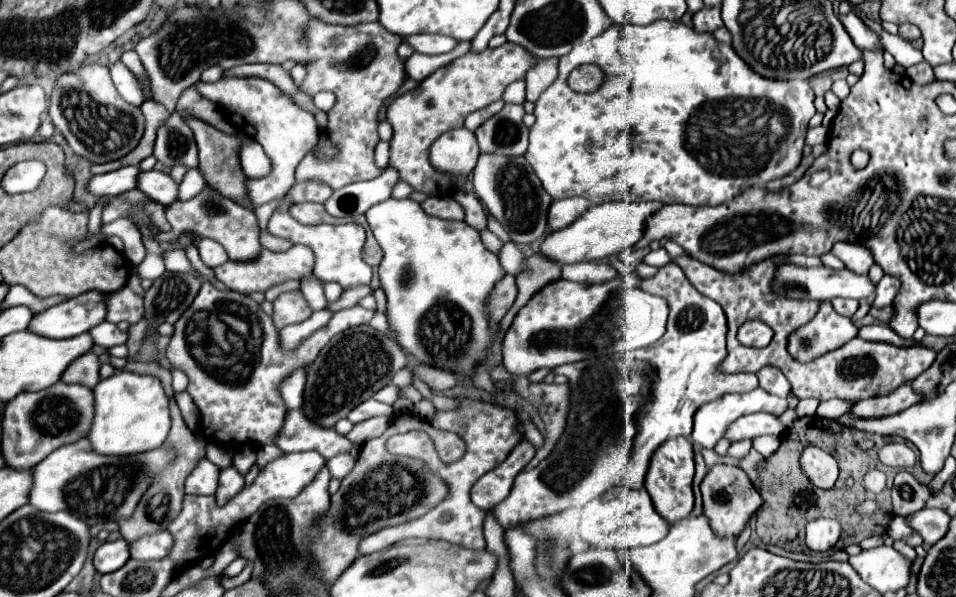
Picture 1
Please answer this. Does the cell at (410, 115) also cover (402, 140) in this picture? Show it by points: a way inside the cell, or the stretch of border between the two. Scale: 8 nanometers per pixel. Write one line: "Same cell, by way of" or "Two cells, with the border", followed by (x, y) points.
Same cell, by way of (410, 128)

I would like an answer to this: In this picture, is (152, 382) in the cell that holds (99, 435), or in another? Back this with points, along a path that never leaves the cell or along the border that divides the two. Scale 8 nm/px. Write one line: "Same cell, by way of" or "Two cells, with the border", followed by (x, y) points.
Same cell, by way of (130, 411)

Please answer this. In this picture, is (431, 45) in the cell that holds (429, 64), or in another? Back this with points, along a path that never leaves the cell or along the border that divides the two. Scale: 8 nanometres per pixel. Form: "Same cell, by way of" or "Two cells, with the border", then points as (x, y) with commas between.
Two cells, with the border (413, 53), (427, 54), (430, 56), (445, 54), (451, 52), (459, 44), (459, 41)

